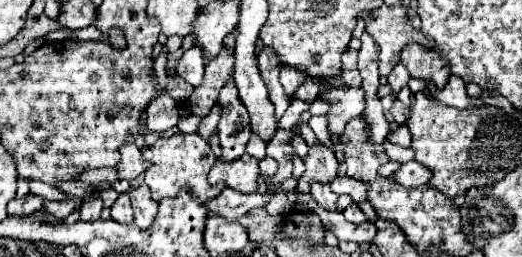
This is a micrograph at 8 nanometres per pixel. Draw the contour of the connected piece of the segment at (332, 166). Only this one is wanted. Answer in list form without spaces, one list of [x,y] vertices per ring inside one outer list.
[[[324,143],[312,145],[308,149],[308,155],[304,157],[306,171],[298,179],[298,191],[310,193],[310,185],[314,181],[318,183],[330,183],[332,179],[338,177],[338,159],[330,151],[330,147],[324,147]]]

